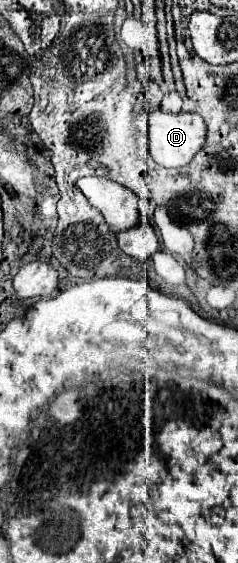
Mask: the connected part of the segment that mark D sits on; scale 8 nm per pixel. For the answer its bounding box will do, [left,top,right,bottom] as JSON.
[148,110,206,168]

